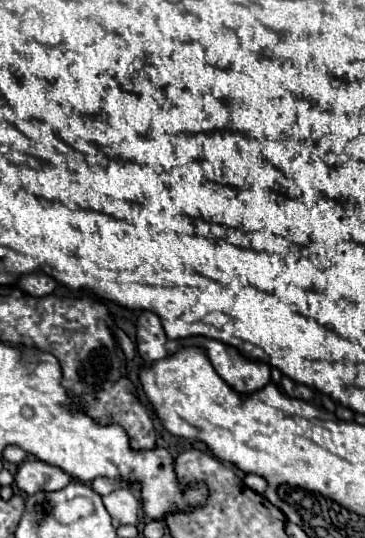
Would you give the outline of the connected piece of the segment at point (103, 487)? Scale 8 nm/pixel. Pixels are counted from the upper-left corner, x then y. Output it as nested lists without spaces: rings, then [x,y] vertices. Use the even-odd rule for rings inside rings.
[[[97,477],[91,483],[91,489],[95,493],[99,493],[99,495],[107,495],[107,493],[111,493],[117,487],[127,487],[127,483],[123,483],[121,479],[107,479],[107,477]]]

